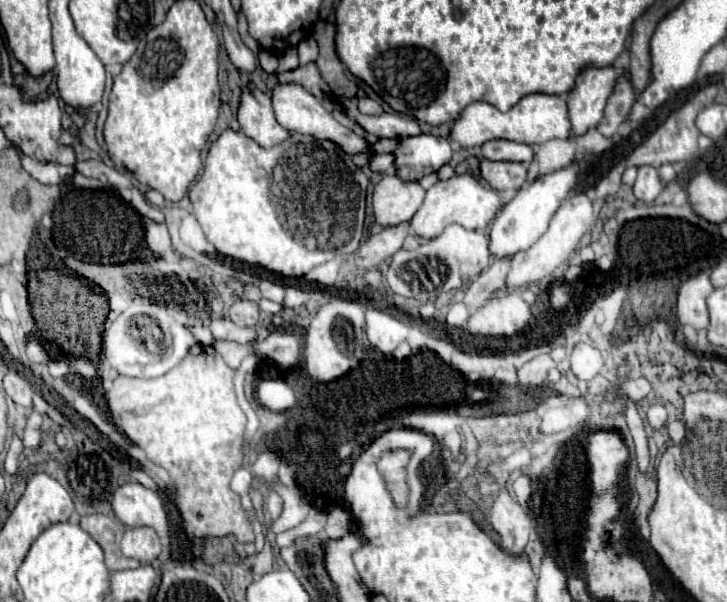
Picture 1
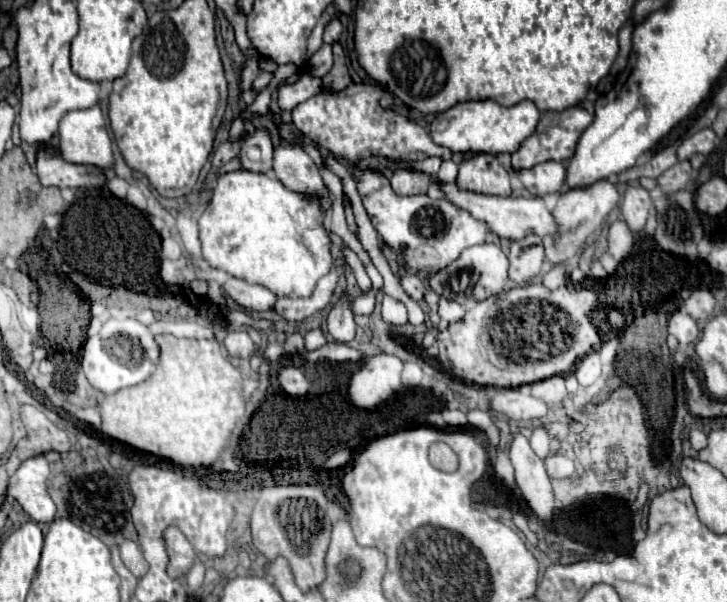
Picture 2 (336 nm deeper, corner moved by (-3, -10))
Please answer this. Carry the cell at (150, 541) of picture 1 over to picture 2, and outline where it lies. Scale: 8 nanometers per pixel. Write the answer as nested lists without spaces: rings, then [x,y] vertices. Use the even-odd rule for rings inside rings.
[[[124,541],[124,543],[120,545],[120,555],[122,555],[124,565],[126,565],[136,577],[146,575],[148,563],[146,563],[146,559],[144,559],[144,555],[142,555],[142,547],[140,547],[138,543],[134,543],[134,541]]]

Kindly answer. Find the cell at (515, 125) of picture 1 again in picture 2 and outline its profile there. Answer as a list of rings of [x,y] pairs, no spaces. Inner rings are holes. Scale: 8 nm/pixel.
[[[466,101],[436,115],[430,135],[436,145],[442,145],[452,153],[514,153],[522,141],[534,133],[538,119],[540,111],[532,101],[520,101],[510,109],[500,107],[494,101]]]

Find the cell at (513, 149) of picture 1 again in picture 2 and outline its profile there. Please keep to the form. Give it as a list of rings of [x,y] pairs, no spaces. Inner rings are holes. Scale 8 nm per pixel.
[[[558,161],[538,163],[538,167],[530,167],[526,171],[514,171],[514,175],[522,181],[522,185],[536,197],[548,193],[560,193],[564,189],[566,167]]]

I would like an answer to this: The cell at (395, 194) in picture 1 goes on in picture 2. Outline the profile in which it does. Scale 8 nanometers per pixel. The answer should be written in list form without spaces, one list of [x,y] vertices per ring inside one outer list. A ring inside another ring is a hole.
[[[400,167],[394,171],[392,179],[390,179],[390,185],[394,189],[394,193],[398,195],[422,195],[426,193],[428,185],[430,185],[430,175],[426,173],[414,173],[406,167]]]

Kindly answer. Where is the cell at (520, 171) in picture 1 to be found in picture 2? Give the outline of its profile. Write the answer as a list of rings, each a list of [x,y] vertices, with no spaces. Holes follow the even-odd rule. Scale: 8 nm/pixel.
[[[476,153],[470,159],[464,159],[458,169],[456,183],[460,189],[468,189],[484,195],[502,195],[510,197],[510,173],[498,163],[494,155]]]

